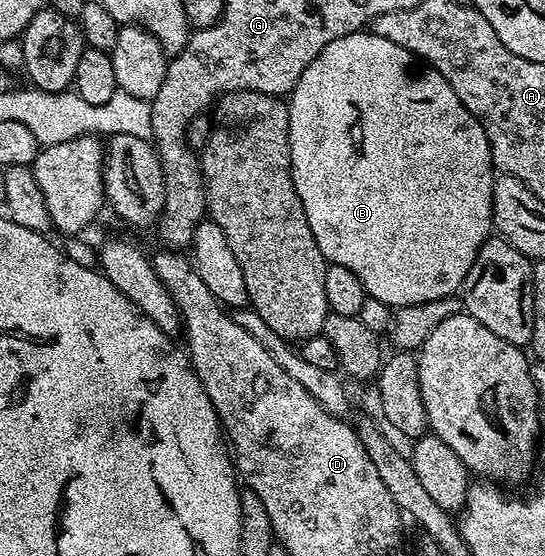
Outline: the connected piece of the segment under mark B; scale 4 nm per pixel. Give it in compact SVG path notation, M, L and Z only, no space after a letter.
M364 30L349 34L345 38L337 38L337 42L329 42L329 46L325 46L325 50L321 50L321 54L317 54L317 58L313 58L313 62L309 62L305 74L301 74L297 86L289 93L287 109L289 110L289 142L291 143L291 177L293 178L293 186L297 190L297 198L301 198L301 206L305 210L305 218L309 222L309 230L313 230L313 238L317 238L317 246L327 263L345 266L345 270L353 270L353 274L357 274L357 278L361 282L363 289L366 290L368 297L374 302L385 302L388 308L392 310L398 310L410 304L433 302L446 296L456 295L462 289L465 274L469 274L469 266L473 266L473 258L477 258L481 246L492 235L493 182L497 172L491 162L489 138L485 134L481 122L473 114L469 114L469 110L465 110L461 98L457 98L457 94L453 94L453 86L449 86L449 82L445 82L445 78L441 78L441 74L436 68L428 68L426 63L420 62L416 57L412 56L409 50L397 46L397 42L389 42L389 38L381 38L370 30Z

